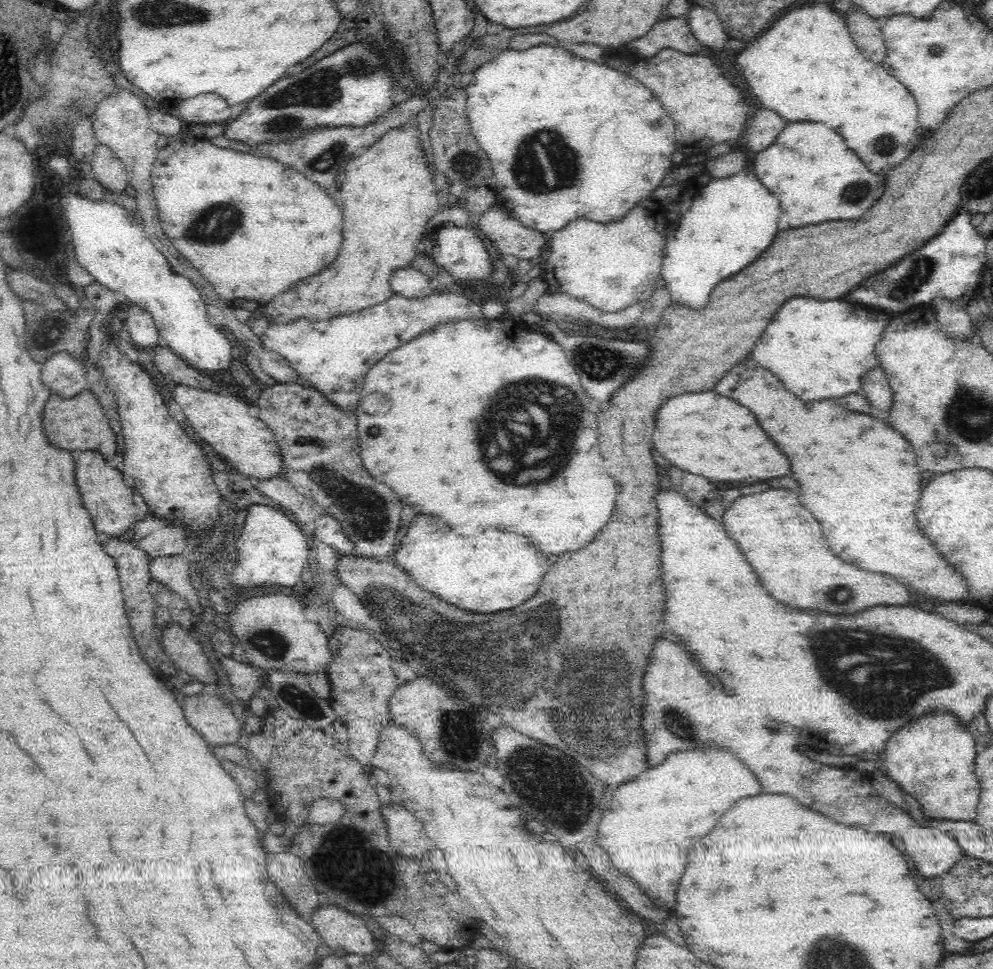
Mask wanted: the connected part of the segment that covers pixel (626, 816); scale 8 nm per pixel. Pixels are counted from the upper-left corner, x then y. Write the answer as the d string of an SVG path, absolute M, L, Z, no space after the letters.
M706 746L698 750L672 752L664 762L648 766L636 778L612 788L614 805L604 812L599 822L595 844L600 845L609 854L612 864L632 878L650 899L662 900L672 908L676 904L680 878L688 864L690 844L696 844L702 836L706 836L736 800L742 796L756 796L760 792L762 786L756 776L730 750Z

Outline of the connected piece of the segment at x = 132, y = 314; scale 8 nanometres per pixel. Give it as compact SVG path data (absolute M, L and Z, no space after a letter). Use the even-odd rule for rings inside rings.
M132 305L128 310L128 318L125 322L124 329L130 332L136 348L143 350L154 347L162 341L159 338L155 320L145 308Z

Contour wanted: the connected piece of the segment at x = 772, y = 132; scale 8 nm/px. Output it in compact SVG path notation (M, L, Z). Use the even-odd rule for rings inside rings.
M762 108L762 110L756 112L756 116L750 120L748 134L746 134L748 141L745 143L745 151L751 157L752 154L766 150L768 146L774 144L774 140L776 140L778 134L784 130L784 126L786 126L786 122L784 122L782 116L778 116L778 114L772 112L772 110Z

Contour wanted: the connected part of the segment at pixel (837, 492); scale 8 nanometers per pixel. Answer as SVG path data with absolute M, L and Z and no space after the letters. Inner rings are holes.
M744 360L734 366L730 372L724 374L714 390L718 394L738 400L742 406L748 406L748 410L752 410L760 420L760 426L764 426L764 432L784 450L784 454L788 454L794 480L798 480L798 484L802 486L800 500L804 502L804 508L808 508L810 514L814 514L814 518L820 522L822 534L828 540L830 550L838 558L856 564L858 568L868 572L894 576L902 584L908 582L914 590L920 590L930 598L940 598L948 602L970 600L968 586L962 574L946 564L934 544L918 528L914 510L918 508L922 492L922 476L920 468L916 466L916 454L902 434L886 426L882 420L876 420L868 414L844 410L832 400L806 404L804 400L788 392L772 372L760 368L756 360Z

